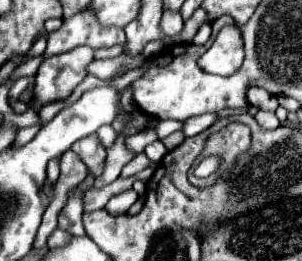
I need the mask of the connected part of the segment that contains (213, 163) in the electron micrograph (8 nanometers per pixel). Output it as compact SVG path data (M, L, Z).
M206 157L198 167L196 167L196 177L208 177L212 171L216 171L218 169L218 165L220 165L220 161L218 161L218 157Z

